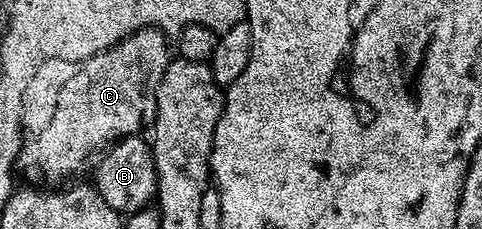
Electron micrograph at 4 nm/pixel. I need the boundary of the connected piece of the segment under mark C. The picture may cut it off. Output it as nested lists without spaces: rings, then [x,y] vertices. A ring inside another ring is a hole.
[[[141,28],[108,50],[92,54],[87,60],[71,63],[70,72],[39,71],[36,78],[31,79],[28,92],[31,97],[42,96],[45,92],[47,96],[42,108],[34,108],[30,116],[29,112],[22,116],[22,149],[17,163],[21,175],[23,172],[34,186],[61,185],[66,182],[61,180],[76,175],[86,163],[91,163],[90,155],[94,151],[105,150],[126,136],[139,135],[143,131],[142,119],[146,112],[147,116],[156,112],[160,78],[164,78],[164,70],[168,70],[172,59],[172,52],[166,49],[166,40],[167,33],[159,28]]]

